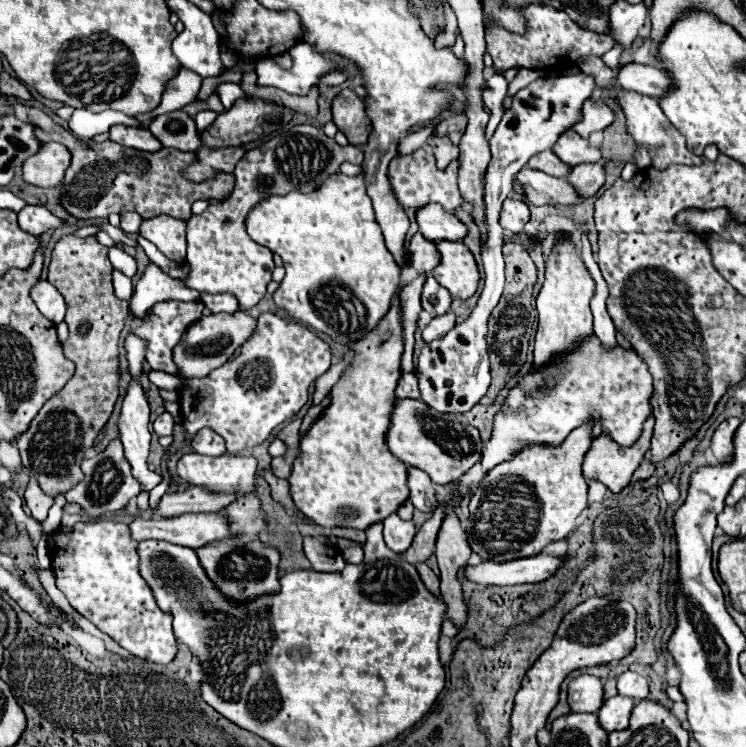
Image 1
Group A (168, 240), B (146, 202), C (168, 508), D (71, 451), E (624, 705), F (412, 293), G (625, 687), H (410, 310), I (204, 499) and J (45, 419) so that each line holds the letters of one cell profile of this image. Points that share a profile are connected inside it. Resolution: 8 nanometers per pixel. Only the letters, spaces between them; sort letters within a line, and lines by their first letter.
A
B
C I
D J
E
F H
G

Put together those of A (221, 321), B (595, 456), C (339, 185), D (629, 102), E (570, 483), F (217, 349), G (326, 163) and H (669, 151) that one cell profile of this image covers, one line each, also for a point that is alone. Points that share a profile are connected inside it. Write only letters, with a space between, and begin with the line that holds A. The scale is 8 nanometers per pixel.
A F
B
C
D H
E
G

